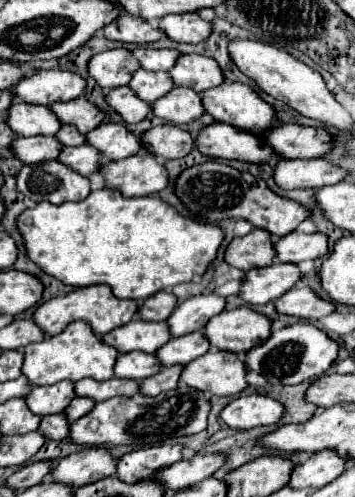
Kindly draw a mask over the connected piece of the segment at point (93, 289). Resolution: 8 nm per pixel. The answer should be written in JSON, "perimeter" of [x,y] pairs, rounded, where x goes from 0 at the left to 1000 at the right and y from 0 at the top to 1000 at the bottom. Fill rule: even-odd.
{"perimeter":[[[254,573],[254,577],[220,577],[175,598],[152,598],[130,610],[118,610],[101,626],[96,626],[96,646],[107,650],[107,658],[118,658],[118,666],[130,674],[163,674],[175,670],[203,646],[248,646],[265,662],[270,674],[299,674],[304,666],[355,654],[361,646],[372,646],[389,634],[394,614],[383,606],[366,602],[332,602],[321,598],[321,590],[310,586],[310,577],[299,573]]]}

